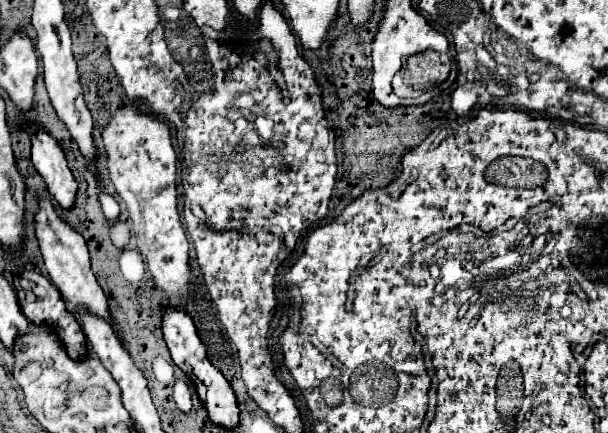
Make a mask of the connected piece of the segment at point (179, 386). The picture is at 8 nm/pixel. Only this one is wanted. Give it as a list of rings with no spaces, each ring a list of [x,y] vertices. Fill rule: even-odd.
[[[177,379],[173,386],[173,400],[183,413],[191,411],[191,391],[185,379]]]

